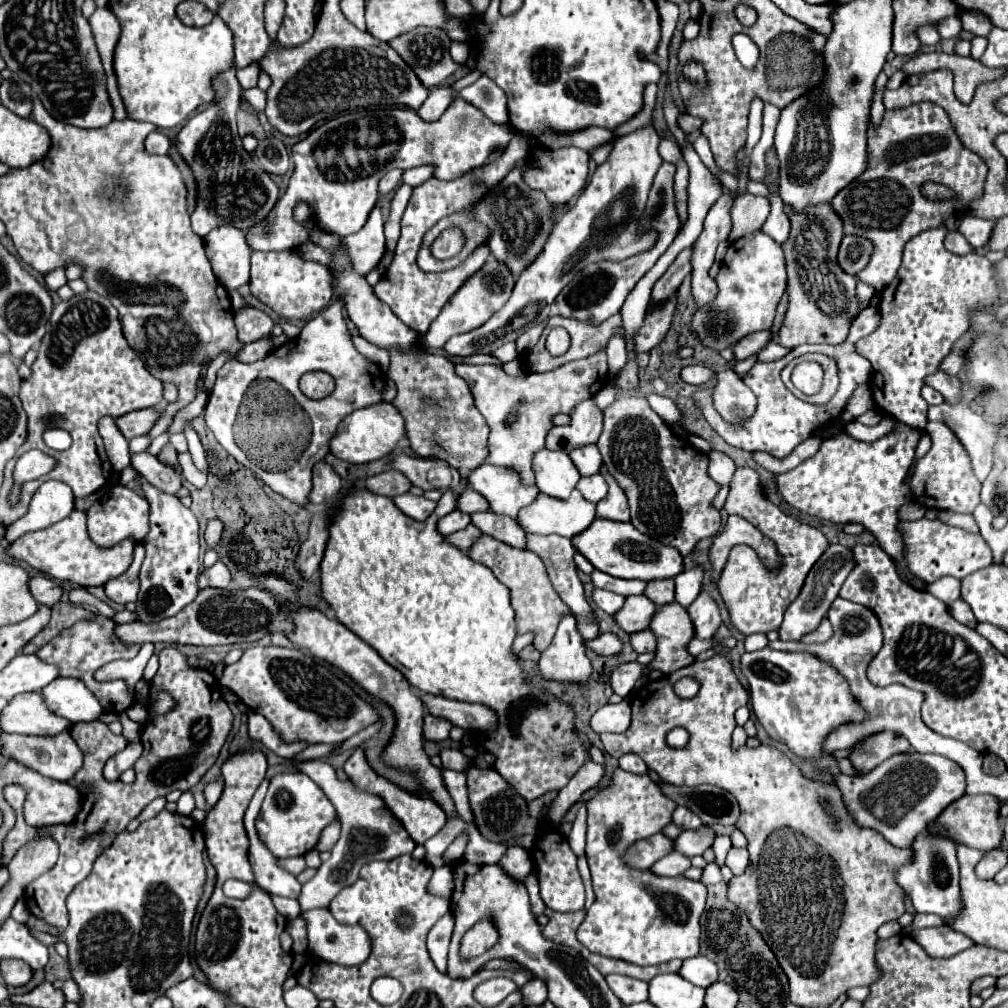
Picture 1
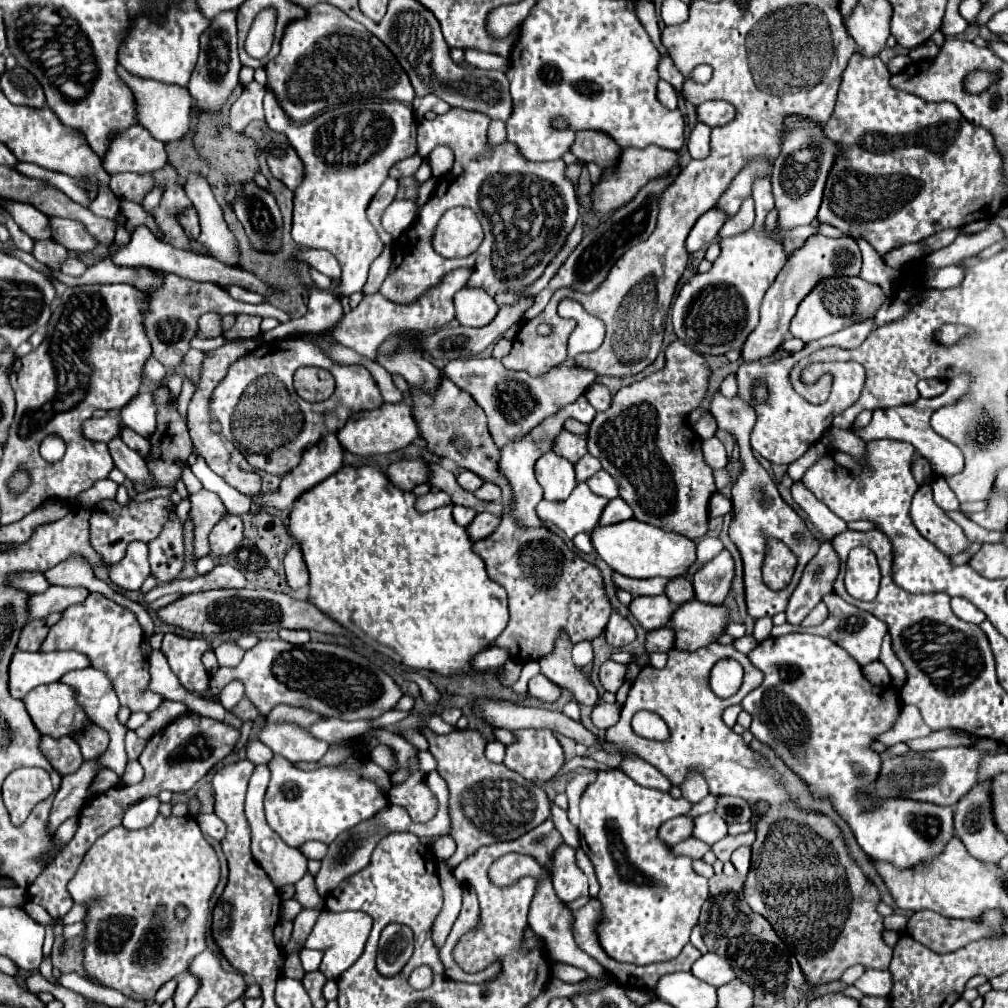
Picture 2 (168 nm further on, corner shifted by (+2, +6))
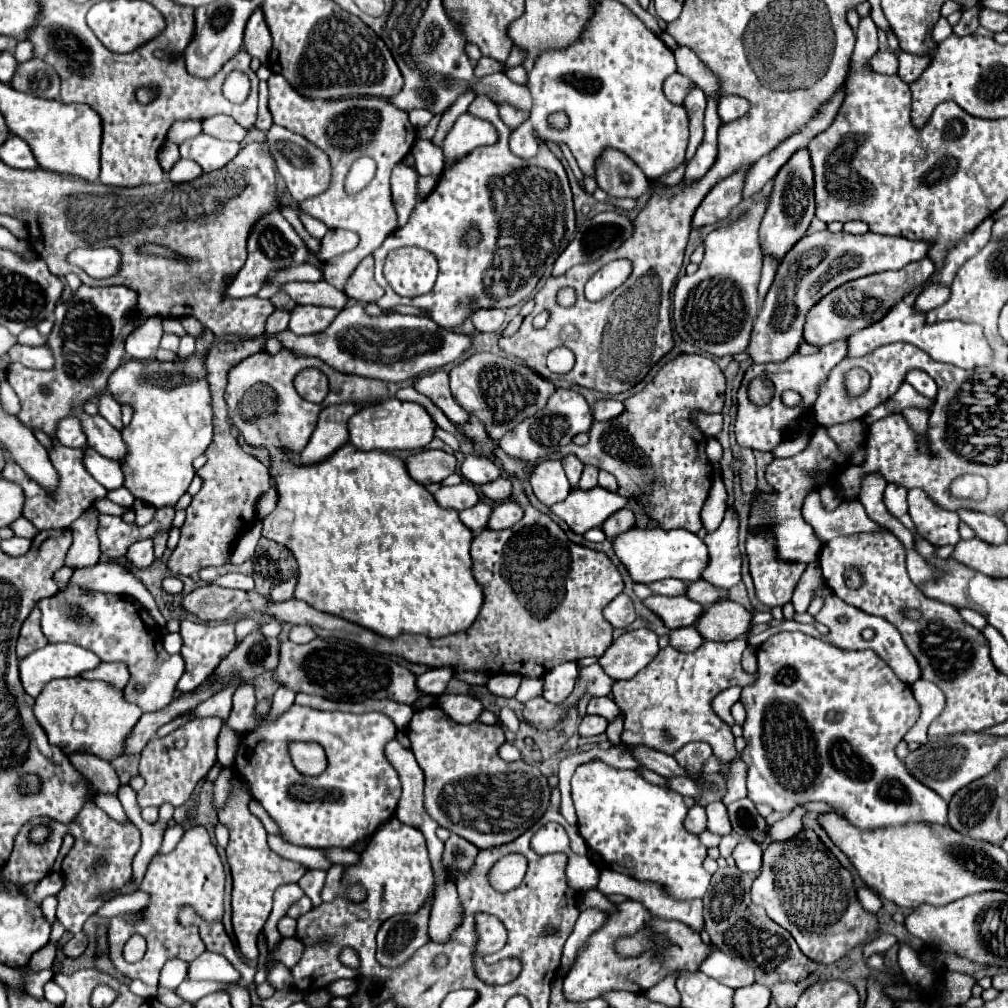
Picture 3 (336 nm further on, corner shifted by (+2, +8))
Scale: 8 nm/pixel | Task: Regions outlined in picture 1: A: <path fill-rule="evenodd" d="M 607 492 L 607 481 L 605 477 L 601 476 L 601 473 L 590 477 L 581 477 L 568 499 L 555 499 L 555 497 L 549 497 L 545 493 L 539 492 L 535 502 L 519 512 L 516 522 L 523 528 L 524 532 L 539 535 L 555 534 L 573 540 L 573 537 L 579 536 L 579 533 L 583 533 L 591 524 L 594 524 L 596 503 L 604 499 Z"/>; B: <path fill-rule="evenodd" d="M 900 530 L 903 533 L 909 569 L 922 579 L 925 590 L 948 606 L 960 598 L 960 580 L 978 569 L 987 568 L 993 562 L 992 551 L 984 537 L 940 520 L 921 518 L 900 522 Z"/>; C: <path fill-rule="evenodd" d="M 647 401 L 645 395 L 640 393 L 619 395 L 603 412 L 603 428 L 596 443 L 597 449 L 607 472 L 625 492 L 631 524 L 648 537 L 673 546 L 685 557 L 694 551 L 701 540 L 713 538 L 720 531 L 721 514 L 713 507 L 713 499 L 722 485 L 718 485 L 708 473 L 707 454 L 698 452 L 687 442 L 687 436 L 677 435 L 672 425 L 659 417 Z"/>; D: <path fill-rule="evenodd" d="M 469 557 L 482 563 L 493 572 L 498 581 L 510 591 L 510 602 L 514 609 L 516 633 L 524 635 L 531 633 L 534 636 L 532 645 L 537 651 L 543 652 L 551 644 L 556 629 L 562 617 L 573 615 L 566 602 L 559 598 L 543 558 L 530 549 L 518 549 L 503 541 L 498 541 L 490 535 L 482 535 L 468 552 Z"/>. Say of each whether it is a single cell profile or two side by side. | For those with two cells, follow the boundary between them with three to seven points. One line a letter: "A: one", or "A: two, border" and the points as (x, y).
A: two, border (576, 487), (588, 500), (595, 504)
B: two, border (959, 580), (955, 576), (944, 575), (925, 584)
C: one
D: one

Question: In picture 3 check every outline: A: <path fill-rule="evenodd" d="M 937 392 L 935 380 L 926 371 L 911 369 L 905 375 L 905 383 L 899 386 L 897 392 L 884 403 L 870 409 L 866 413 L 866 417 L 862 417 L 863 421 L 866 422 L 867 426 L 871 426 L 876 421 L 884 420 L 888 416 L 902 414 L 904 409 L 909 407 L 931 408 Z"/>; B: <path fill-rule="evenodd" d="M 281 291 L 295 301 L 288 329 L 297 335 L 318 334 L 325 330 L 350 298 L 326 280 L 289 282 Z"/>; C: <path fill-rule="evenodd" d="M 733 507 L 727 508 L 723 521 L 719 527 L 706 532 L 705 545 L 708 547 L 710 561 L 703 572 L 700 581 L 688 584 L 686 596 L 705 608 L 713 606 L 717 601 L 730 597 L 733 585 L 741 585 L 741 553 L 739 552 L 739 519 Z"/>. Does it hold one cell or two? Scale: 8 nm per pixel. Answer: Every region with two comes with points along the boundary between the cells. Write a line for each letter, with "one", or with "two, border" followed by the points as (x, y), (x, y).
A: two, border (905, 382), (908, 382), (918, 392), (932, 401)
B: two, border (296, 305), (323, 305), (338, 310)
C: two, border (702, 578), (713, 585), (725, 588), (729, 592)

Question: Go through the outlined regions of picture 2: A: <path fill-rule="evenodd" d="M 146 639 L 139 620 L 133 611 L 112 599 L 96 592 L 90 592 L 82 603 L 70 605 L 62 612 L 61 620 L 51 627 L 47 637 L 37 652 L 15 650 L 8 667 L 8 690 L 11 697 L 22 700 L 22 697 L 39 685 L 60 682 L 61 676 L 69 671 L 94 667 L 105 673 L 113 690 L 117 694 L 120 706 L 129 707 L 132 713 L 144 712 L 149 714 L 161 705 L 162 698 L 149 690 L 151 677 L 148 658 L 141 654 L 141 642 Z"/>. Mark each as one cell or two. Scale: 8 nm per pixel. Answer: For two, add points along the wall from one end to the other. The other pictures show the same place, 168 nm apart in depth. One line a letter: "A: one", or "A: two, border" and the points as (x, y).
A: two, border (39, 650), (78, 651), (87, 658), (90, 665)

